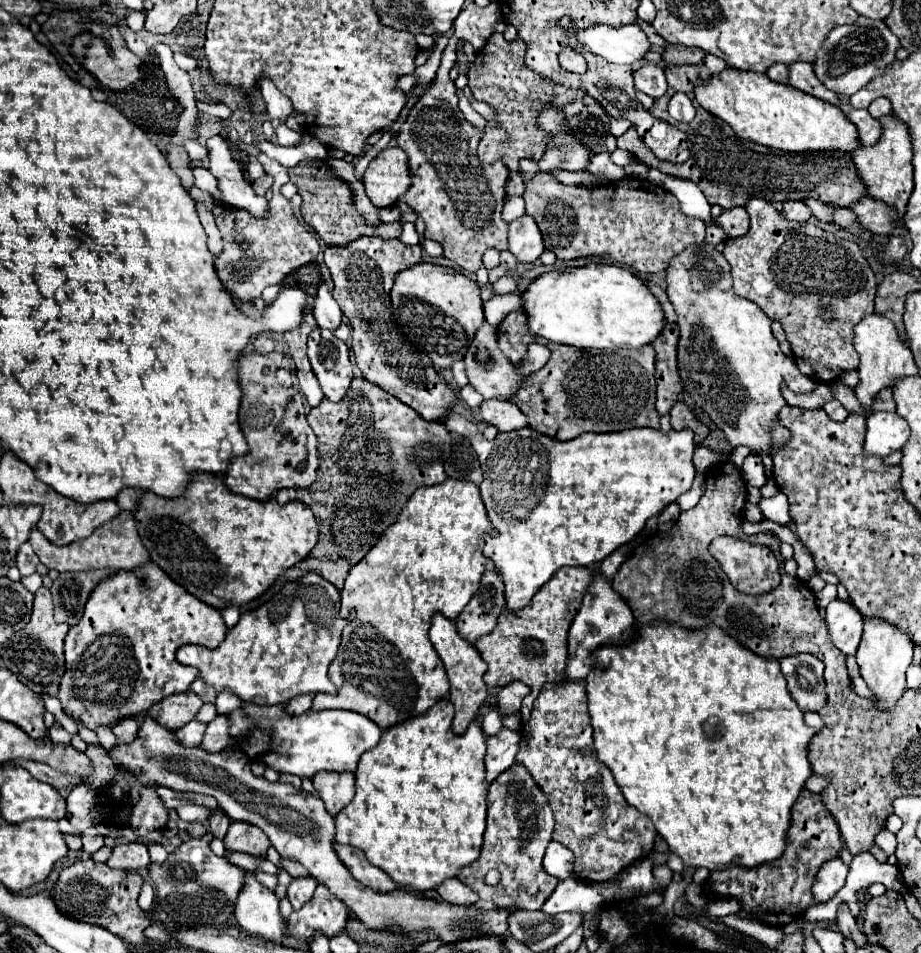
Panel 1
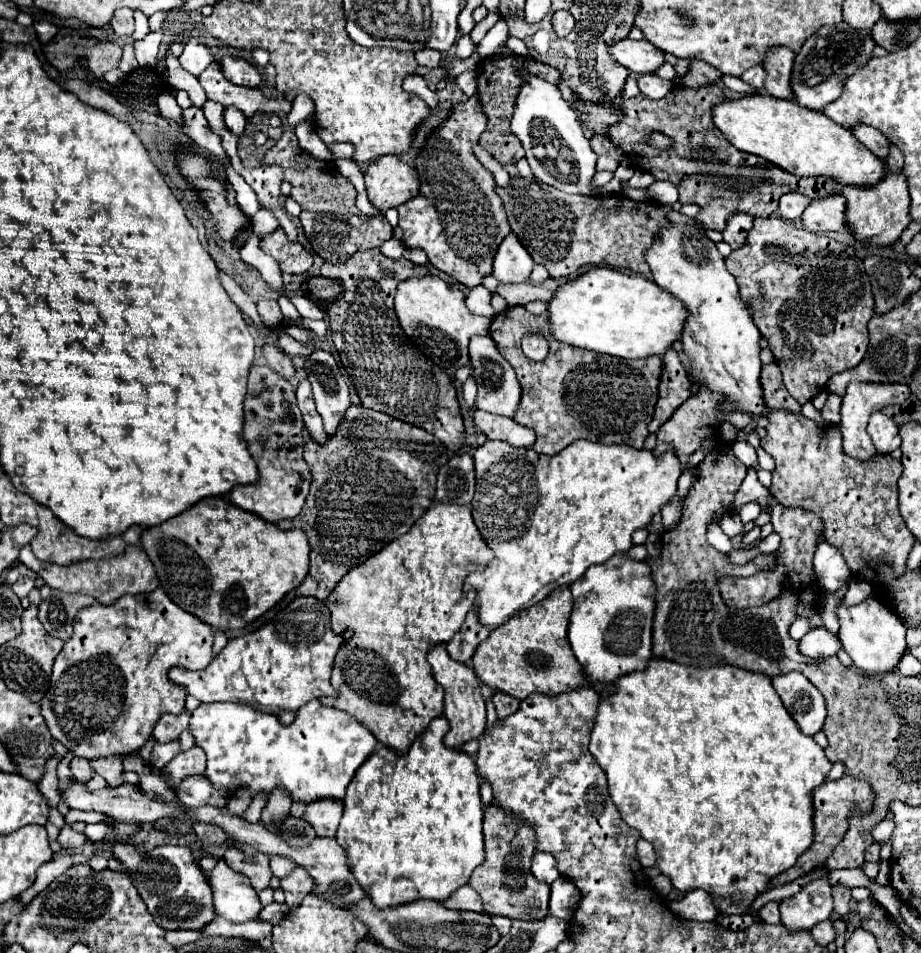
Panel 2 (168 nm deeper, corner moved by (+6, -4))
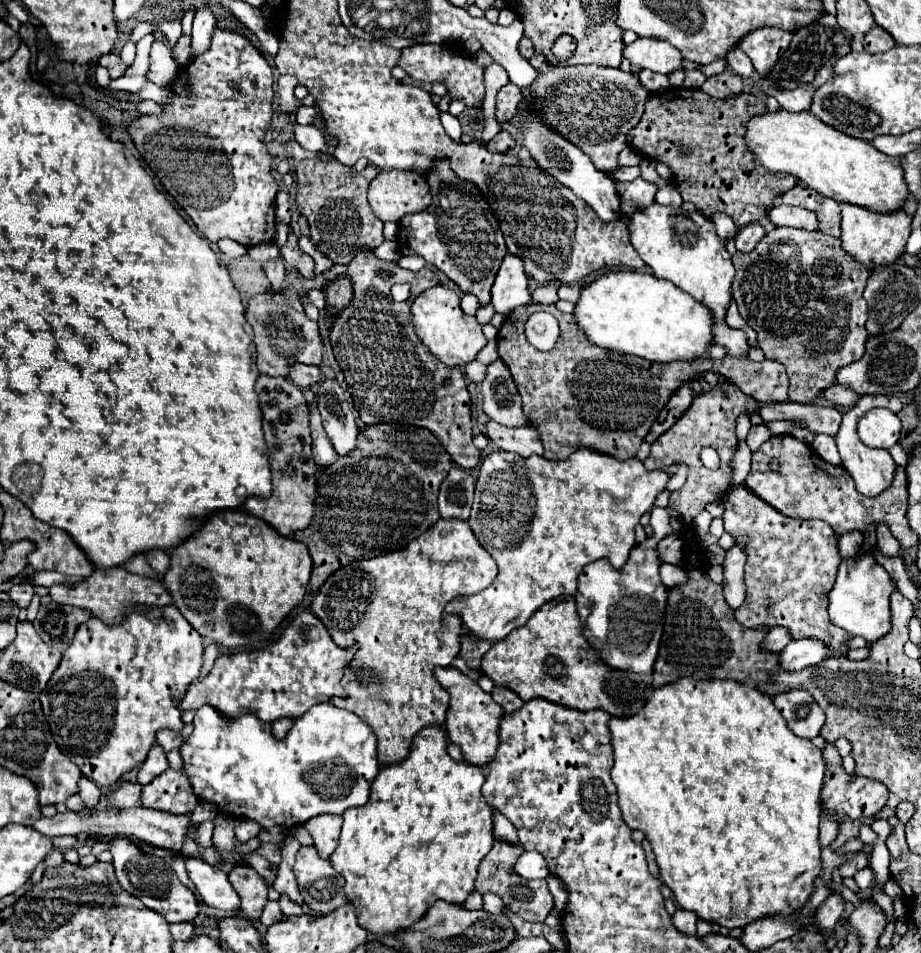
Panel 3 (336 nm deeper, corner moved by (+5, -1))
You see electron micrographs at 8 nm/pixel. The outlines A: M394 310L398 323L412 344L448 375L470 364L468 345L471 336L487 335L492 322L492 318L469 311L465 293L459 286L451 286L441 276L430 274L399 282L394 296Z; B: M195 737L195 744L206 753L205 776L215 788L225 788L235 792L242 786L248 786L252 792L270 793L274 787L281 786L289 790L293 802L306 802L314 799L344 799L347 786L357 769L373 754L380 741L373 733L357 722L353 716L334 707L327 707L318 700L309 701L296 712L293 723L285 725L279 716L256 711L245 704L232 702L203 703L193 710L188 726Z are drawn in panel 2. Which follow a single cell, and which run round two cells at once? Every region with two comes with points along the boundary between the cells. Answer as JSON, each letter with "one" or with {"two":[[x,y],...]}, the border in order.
{"A":"one","B":"one"}

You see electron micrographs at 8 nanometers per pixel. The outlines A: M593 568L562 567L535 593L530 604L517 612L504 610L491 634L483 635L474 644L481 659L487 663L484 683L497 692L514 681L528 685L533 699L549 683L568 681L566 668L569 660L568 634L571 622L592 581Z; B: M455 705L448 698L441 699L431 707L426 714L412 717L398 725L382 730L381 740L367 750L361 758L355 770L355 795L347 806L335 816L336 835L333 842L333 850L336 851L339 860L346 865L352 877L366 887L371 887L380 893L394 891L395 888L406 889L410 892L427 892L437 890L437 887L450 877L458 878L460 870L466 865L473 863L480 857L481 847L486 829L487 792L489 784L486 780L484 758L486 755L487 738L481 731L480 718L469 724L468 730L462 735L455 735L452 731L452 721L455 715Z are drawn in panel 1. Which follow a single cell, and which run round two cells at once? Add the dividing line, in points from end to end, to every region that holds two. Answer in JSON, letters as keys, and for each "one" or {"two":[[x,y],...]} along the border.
{"A":"one","B":{"two":[[334,841],[350,844],[358,848],[398,887]]}}

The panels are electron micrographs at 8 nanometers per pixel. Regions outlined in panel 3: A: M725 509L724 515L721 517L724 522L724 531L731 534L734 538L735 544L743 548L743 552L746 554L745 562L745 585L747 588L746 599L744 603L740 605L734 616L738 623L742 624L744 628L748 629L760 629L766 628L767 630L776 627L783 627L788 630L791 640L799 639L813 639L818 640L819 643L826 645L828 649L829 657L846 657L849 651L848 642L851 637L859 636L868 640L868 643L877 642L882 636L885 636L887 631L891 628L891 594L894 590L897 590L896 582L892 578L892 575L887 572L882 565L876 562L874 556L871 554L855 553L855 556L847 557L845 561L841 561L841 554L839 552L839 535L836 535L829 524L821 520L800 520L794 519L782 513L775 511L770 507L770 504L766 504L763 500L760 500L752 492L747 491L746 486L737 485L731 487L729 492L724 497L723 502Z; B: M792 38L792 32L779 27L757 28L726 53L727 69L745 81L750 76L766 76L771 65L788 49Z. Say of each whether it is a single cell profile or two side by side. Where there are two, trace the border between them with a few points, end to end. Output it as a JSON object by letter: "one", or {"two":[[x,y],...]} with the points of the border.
{"A":{"two":[[841,561],[836,568],[834,582],[828,593],[827,613],[833,623],[851,636]]},"B":{"two":[[738,45],[737,47],[749,59],[756,74]]}}

